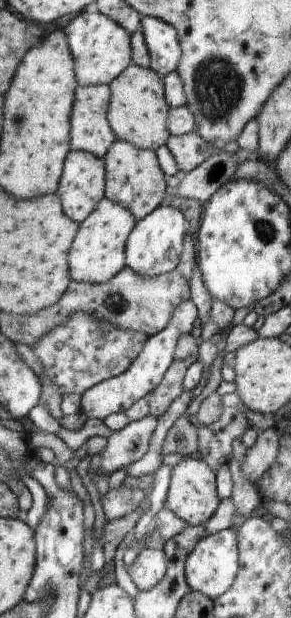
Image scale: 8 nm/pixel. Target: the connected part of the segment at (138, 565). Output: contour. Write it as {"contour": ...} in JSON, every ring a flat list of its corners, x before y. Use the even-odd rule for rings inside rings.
{"contour":[[144,548,127,570,137,588,146,591,163,580,168,571,168,562,161,549]]}

